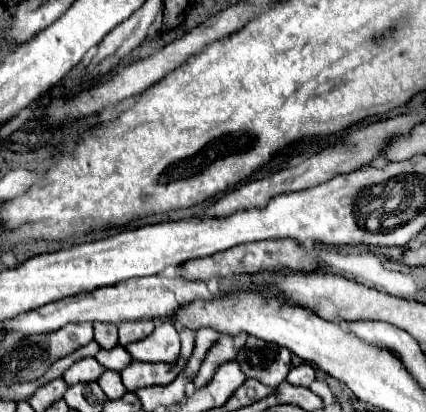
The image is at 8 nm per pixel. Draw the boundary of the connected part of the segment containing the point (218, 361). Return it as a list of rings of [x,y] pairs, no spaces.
[[[220,333],[216,345],[212,345],[212,347],[208,349],[208,353],[206,353],[206,357],[204,357],[202,365],[200,365],[200,371],[198,371],[198,375],[194,377],[194,385],[196,385],[196,387],[206,385],[206,383],[210,381],[210,377],[214,375],[214,371],[218,369],[218,365],[222,365],[222,363],[226,363],[226,361],[232,361],[232,359],[236,357],[238,349],[246,343],[246,337],[248,337],[246,333],[238,333],[238,335],[234,335],[234,337]]]

